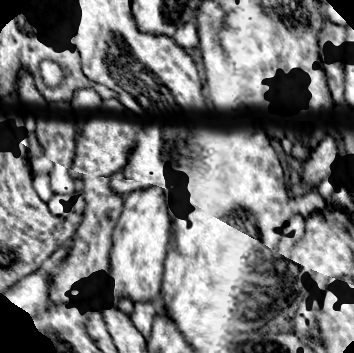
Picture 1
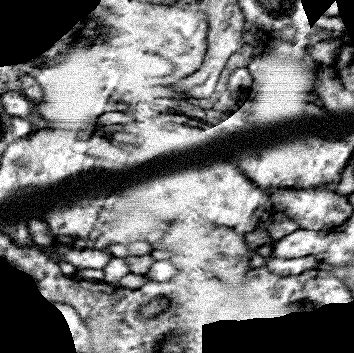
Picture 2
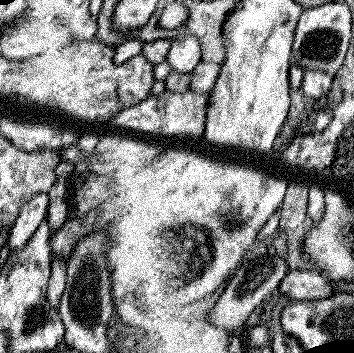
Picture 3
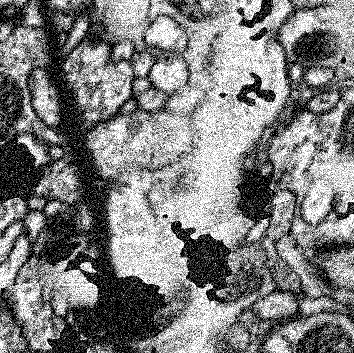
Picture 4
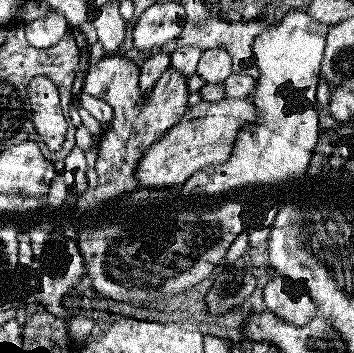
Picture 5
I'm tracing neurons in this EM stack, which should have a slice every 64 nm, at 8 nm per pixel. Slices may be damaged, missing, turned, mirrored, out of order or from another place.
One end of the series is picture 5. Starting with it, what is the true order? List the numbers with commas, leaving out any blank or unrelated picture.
5, 3, 4, 2, 1

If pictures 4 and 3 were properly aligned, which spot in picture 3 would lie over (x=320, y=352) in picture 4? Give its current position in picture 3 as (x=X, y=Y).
(x=341, y=330)

